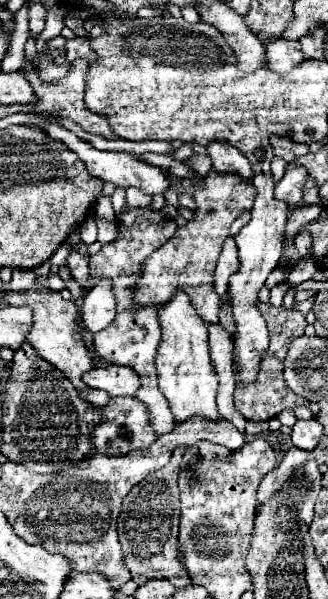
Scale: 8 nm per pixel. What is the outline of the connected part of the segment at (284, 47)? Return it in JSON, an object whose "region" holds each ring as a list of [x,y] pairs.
{"region":[[[277,38],[275,42],[265,42],[267,50],[267,68],[273,72],[289,72],[293,66],[301,64],[301,60],[307,60],[301,52],[299,42],[289,42],[283,38]]]}

